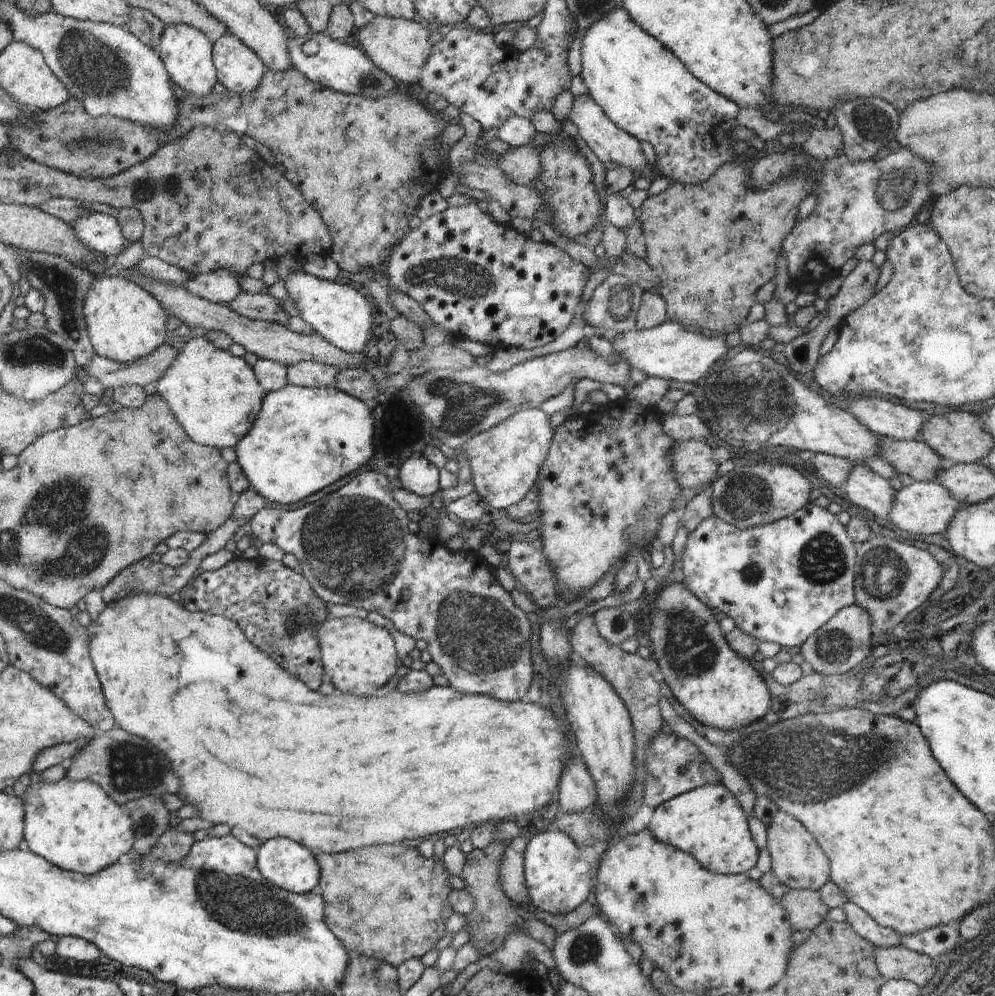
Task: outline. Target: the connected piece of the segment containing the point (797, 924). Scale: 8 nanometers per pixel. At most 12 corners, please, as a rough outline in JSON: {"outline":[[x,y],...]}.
{"outline":[[789,889],[782,898],[793,932],[813,930],[830,910],[820,893]]}

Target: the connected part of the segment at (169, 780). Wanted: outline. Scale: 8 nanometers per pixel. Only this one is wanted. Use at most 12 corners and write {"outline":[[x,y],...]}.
{"outline":[[120,727],[96,732],[66,778],[116,804],[177,794],[163,752]]}

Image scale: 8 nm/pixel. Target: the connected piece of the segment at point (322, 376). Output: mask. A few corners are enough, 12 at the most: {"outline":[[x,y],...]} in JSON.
{"outline":[[316,361],[286,366],[288,385],[335,387],[338,366]]}

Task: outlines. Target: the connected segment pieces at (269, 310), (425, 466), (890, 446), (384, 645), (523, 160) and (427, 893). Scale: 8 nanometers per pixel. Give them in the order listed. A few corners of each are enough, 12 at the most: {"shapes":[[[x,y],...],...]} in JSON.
{"shapes":[[[241,292],[228,306],[250,320],[289,327],[268,293]],[[424,456],[398,470],[402,487],[421,497],[438,492],[439,470]],[[880,437],[880,458],[915,481],[947,463],[921,440]],[[328,617],[317,630],[337,693],[370,697],[398,670],[392,635]],[[514,147],[498,168],[519,185],[532,185],[543,171],[541,150]],[[313,852],[324,922],[397,969],[446,935],[442,859]]]}

